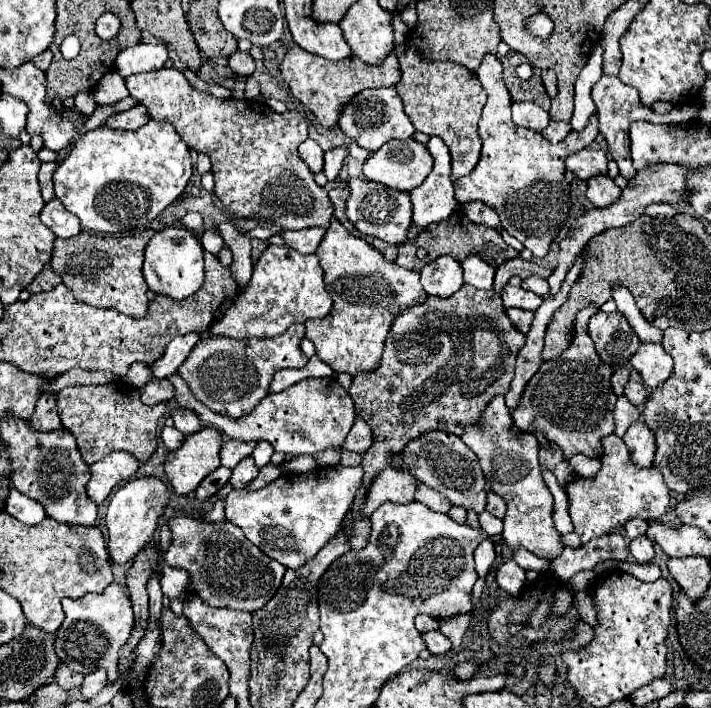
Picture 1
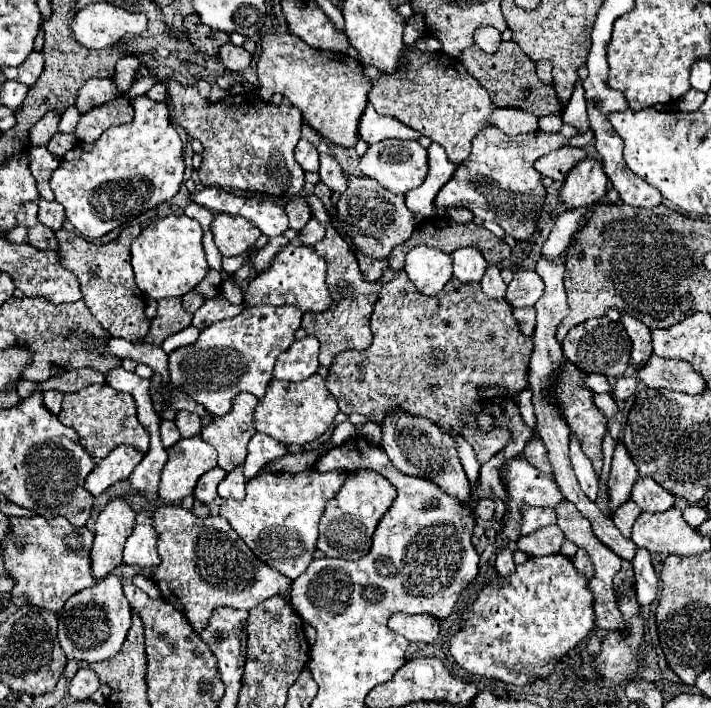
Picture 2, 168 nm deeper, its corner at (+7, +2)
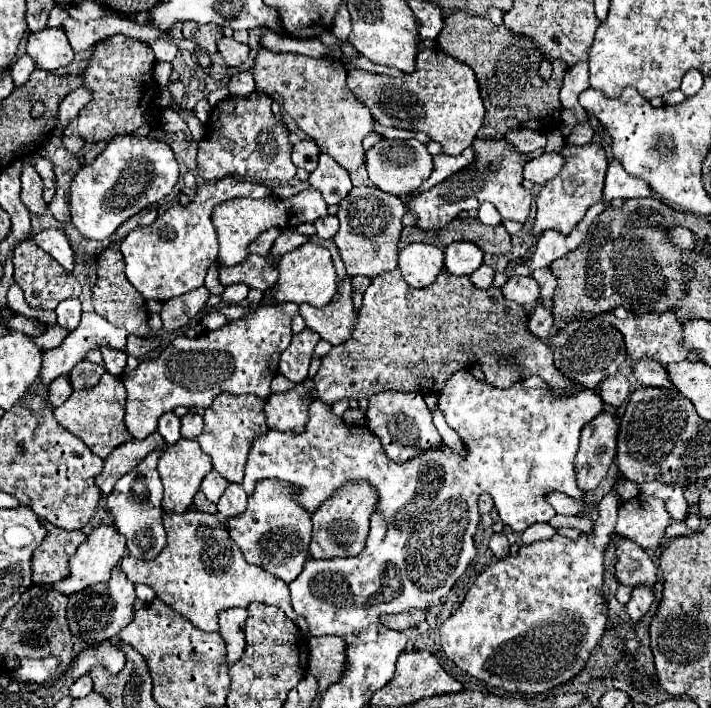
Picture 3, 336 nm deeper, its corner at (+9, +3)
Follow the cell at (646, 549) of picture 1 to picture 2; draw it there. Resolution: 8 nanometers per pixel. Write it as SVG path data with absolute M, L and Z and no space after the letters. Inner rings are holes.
M638 548L636 556L632 560L632 566L634 566L634 576L636 576L634 586L636 586L638 602L640 602L640 606L650 606L654 602L654 598L656 598L658 578L656 578L656 572L652 568L648 550Z

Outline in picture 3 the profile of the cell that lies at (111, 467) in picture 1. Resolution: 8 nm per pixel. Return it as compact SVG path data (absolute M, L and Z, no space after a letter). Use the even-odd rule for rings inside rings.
M152 433L142 441L128 441L122 443L120 447L116 447L104 461L104 471L96 477L96 485L102 489L102 495L108 495L114 487L114 483L126 475L128 471L132 471L148 453L152 453L154 449L166 449L168 445L164 445L164 439L160 439L160 433Z

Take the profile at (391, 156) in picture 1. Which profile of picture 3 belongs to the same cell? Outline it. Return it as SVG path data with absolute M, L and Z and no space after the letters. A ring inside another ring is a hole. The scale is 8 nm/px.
M382 139L366 153L366 169L370 175L370 181L382 189L384 193L392 193L398 197L414 193L432 173L434 163L432 155L428 153L426 145L410 139L410 141L398 141L398 139Z

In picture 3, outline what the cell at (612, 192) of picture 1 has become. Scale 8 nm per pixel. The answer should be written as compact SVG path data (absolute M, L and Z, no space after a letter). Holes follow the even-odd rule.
M566 143L560 149L560 155L566 159L562 171L556 177L552 177L552 181L546 181L542 185L536 199L536 221L532 227L532 233L536 237L540 237L548 229L554 229L562 235L572 233L572 229L582 221L588 207L602 199L602 187L608 167L608 155L604 147L600 143L586 143L580 147Z

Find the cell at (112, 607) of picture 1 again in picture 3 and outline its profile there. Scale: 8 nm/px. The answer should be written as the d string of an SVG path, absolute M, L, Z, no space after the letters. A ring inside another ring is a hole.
M116 567L112 571L110 581L96 583L80 593L70 595L70 603L66 611L68 611L68 625L70 625L72 635L78 635L84 643L116 637L120 629L126 627L134 617L134 601L136 601L134 583L128 581L126 573Z

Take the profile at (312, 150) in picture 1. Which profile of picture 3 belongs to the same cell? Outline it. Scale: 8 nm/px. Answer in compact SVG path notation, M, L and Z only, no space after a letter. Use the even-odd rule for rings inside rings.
M304 139L304 141L298 141L294 145L292 161L294 161L296 167L302 167L308 173L312 173L316 169L316 165L318 165L318 155L320 155L318 145L312 139Z

